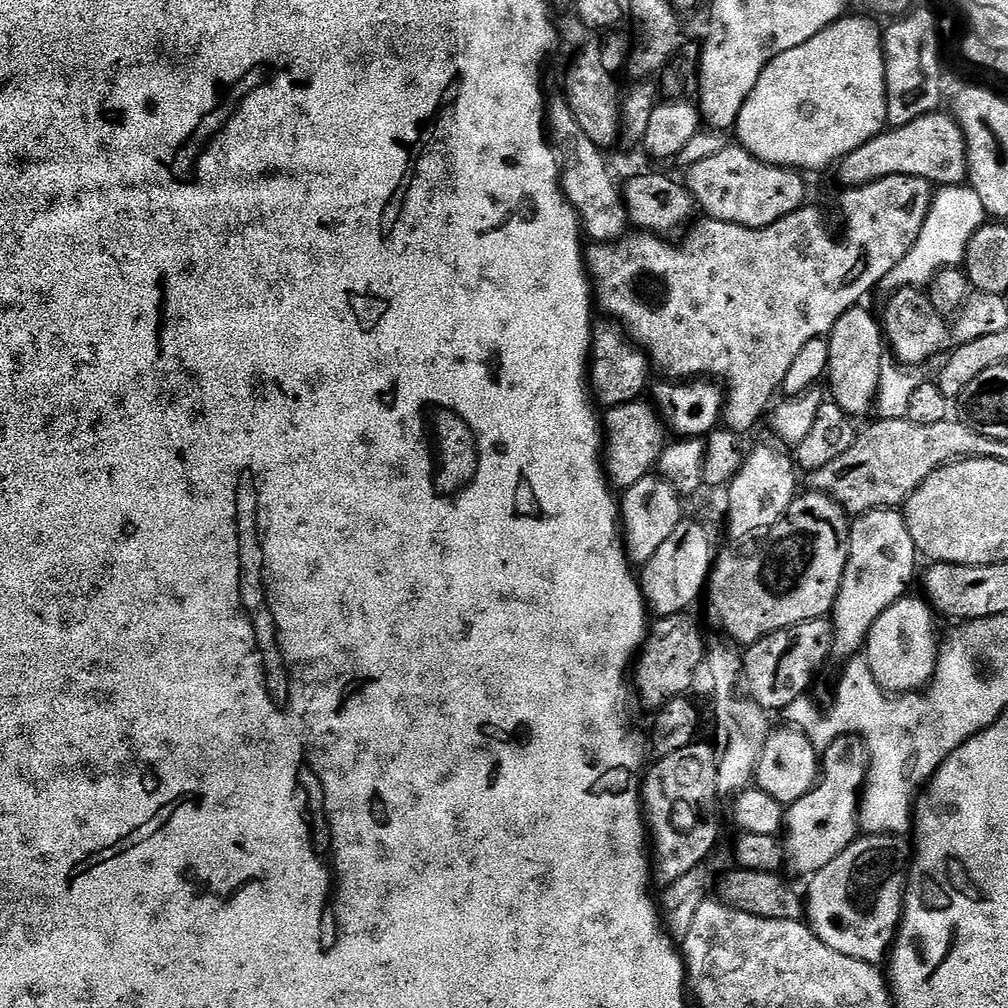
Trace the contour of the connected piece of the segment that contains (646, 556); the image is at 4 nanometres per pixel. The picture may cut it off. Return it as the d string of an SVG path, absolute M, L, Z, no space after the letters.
M659 474L642 478L642 482L634 482L634 486L623 489L618 503L624 550L629 561L636 566L648 564L650 558L658 554L658 546L663 546L666 538L670 538L674 529L686 519L685 501Z

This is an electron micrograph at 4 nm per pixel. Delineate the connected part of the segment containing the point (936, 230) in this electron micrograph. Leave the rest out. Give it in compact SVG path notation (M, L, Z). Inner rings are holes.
M971 186L941 187L933 195L932 205L926 214L926 222L922 222L922 230L918 234L914 246L910 246L906 258L902 258L902 262L898 262L898 266L894 266L894 270L890 270L890 274L886 274L883 287L888 290L920 290L931 283L932 279L944 268L961 267L966 254L966 246L970 246L970 238L974 238L974 234L984 223L986 223L986 213L982 206L982 198L978 198L978 194L974 194Z

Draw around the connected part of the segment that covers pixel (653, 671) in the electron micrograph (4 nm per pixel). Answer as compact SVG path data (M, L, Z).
M691 611L661 616L649 627L634 664L634 688L638 700L651 710L658 710L666 702L691 693L696 675L702 672L706 660L706 643L700 624Z

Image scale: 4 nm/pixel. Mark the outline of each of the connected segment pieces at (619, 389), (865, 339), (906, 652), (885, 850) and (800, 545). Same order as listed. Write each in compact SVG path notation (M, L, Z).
M597 323L592 329L590 388L599 407L607 410L614 406L622 406L626 402L641 399L653 383L654 369L652 361L648 359L648 353L636 347L619 324L604 323L608 324Z
M865 306L840 313L840 318L827 337L830 350L826 384L832 387L831 399L853 418L873 411L880 394L882 366L886 359L886 333L881 321Z
M905 598L880 615L868 635L866 659L879 688L889 694L920 692L928 687L940 657L941 633L936 633L937 613L927 599Z
M890 834L861 835L853 840L851 846L846 850L842 850L842 854L838 854L838 858L834 858L834 862L830 862L830 866L822 866L822 870L812 873L807 881L807 884L809 884L808 896L806 892L806 923L817 938L826 942L826 946L830 946L830 950L838 950L838 954L846 954L846 958L858 958L858 962L866 962L877 966L885 963L886 957L891 953L892 945L896 942L896 934L900 930L900 921L904 918L906 893L910 887L910 861L914 852L909 841L908 844L906 841L907 839L904 836L891 836Z
M811 490L805 492L805 496L804 493L797 495L788 513L774 527L767 529L768 541L757 552L749 556L744 552L724 552L715 557L706 585L708 616L729 636L727 639L733 645L753 644L783 628L825 618L832 611L848 561L850 517L844 507L829 496Z

